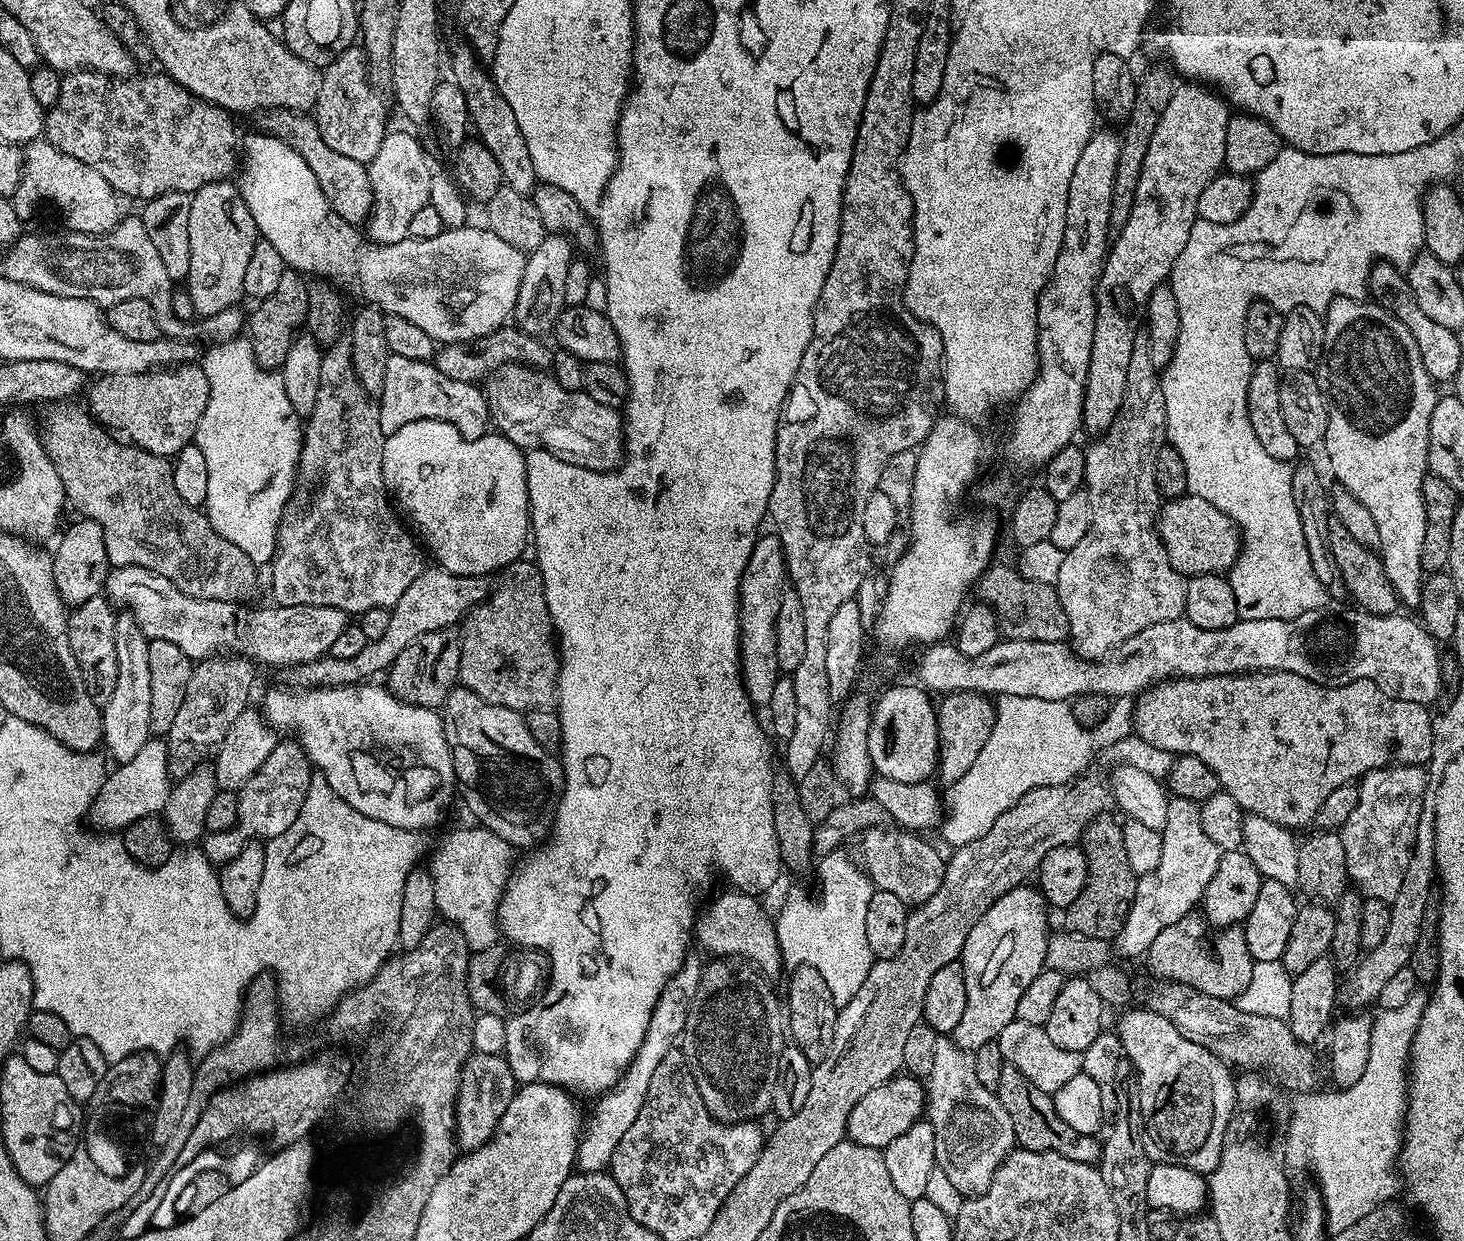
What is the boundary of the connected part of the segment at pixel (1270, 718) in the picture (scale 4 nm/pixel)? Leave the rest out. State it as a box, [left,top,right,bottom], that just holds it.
[1132,672,1434,830]

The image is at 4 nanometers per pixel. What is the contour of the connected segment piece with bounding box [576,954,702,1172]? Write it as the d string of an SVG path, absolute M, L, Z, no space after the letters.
M690 954L684 965L671 976L650 1014L650 1022L646 1026L646 1034L642 1038L642 1046L634 1054L630 1066L620 1075L620 1080L603 1093L595 1101L596 1109L592 1112L592 1121L588 1129L583 1129L576 1146L576 1164L581 1172L603 1172L612 1163L612 1155L622 1142L622 1134L634 1126L634 1118L638 1118L638 1110L642 1110L642 1102L646 1090L650 1088L650 1078L657 1068L658 1062L666 1058L671 1048L677 1047L681 1039L688 1011L692 1005L694 994L698 994L698 982L702 971L702 960L696 954Z

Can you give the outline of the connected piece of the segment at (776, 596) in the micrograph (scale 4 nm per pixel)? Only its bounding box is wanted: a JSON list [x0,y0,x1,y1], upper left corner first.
[738,535,788,706]

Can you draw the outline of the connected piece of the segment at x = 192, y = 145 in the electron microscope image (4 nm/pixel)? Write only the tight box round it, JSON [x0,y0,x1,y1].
[43,70,238,202]

